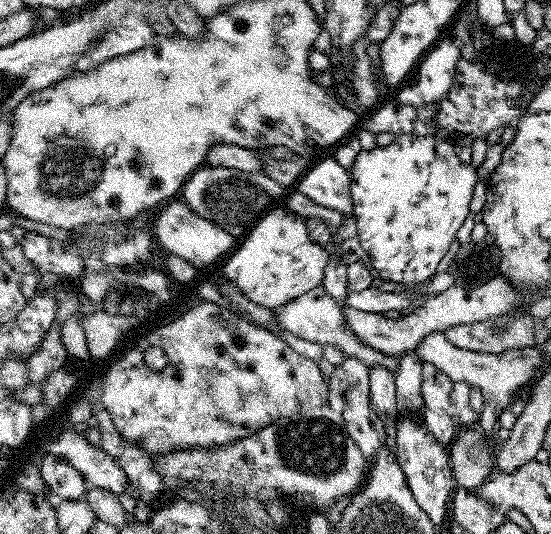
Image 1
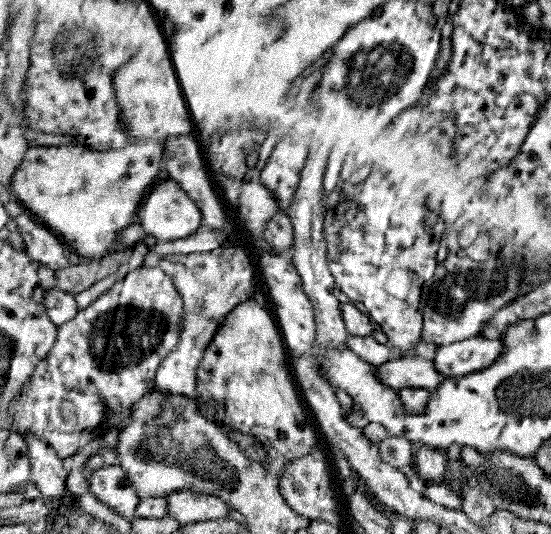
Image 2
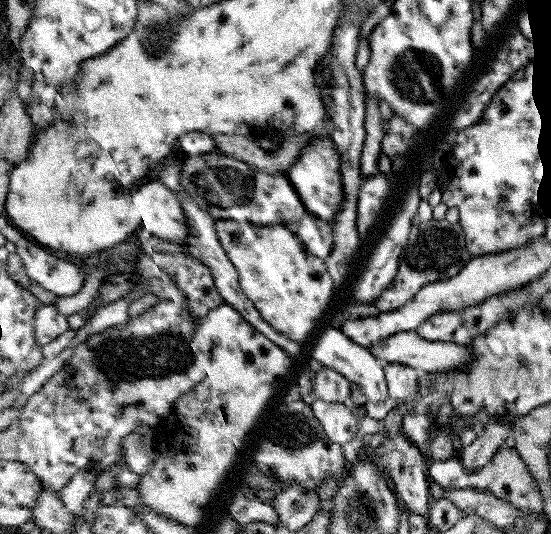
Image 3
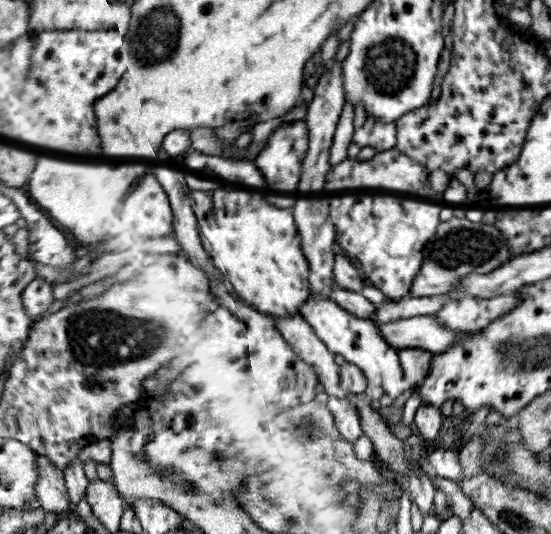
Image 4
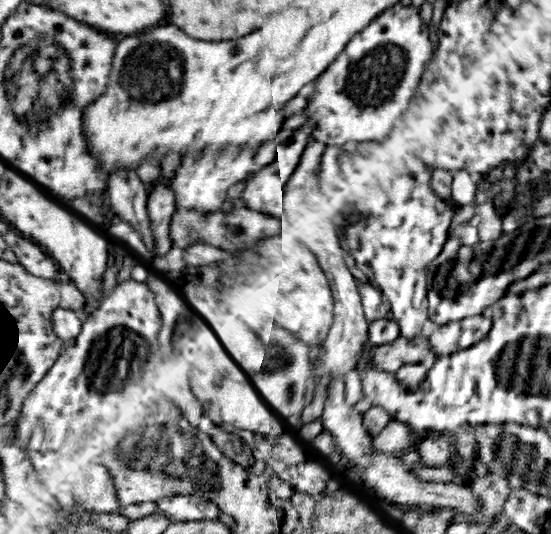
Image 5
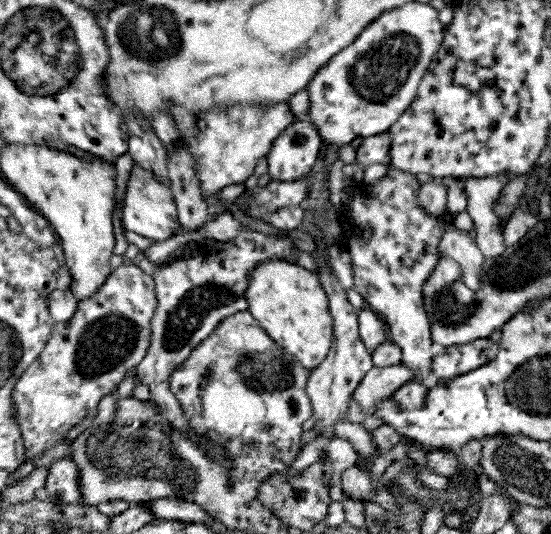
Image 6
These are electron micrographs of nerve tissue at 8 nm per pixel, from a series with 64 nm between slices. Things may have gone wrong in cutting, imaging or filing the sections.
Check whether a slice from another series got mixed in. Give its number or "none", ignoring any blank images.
none

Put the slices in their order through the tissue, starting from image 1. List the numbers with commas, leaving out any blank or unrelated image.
1, 3, 4, 2, 5, 6

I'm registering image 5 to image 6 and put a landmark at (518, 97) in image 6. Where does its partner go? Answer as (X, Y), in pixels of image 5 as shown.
(512, 87)

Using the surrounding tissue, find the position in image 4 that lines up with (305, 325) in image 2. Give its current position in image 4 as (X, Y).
(302, 287)

